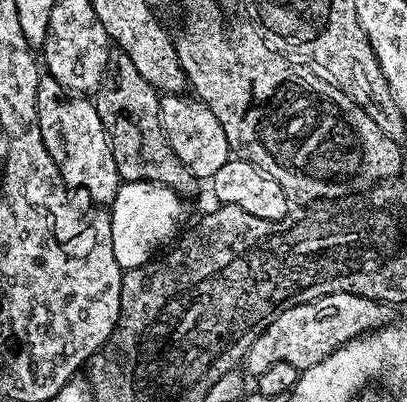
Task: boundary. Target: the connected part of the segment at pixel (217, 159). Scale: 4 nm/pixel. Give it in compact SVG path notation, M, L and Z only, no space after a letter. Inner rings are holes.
M188 94L161 95L158 118L162 122L162 134L170 150L174 150L176 157L192 171L197 181L211 181L212 176L222 170L226 133L218 123L218 118L214 118L212 111L203 102Z

